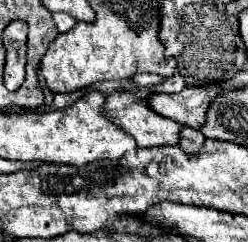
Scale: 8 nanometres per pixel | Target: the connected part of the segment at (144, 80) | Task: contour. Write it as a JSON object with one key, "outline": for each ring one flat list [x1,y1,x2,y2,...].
{"outline":[[138,73,132,77,133,82,139,87,146,87,149,85,156,85,164,81,164,77,148,73]]}

